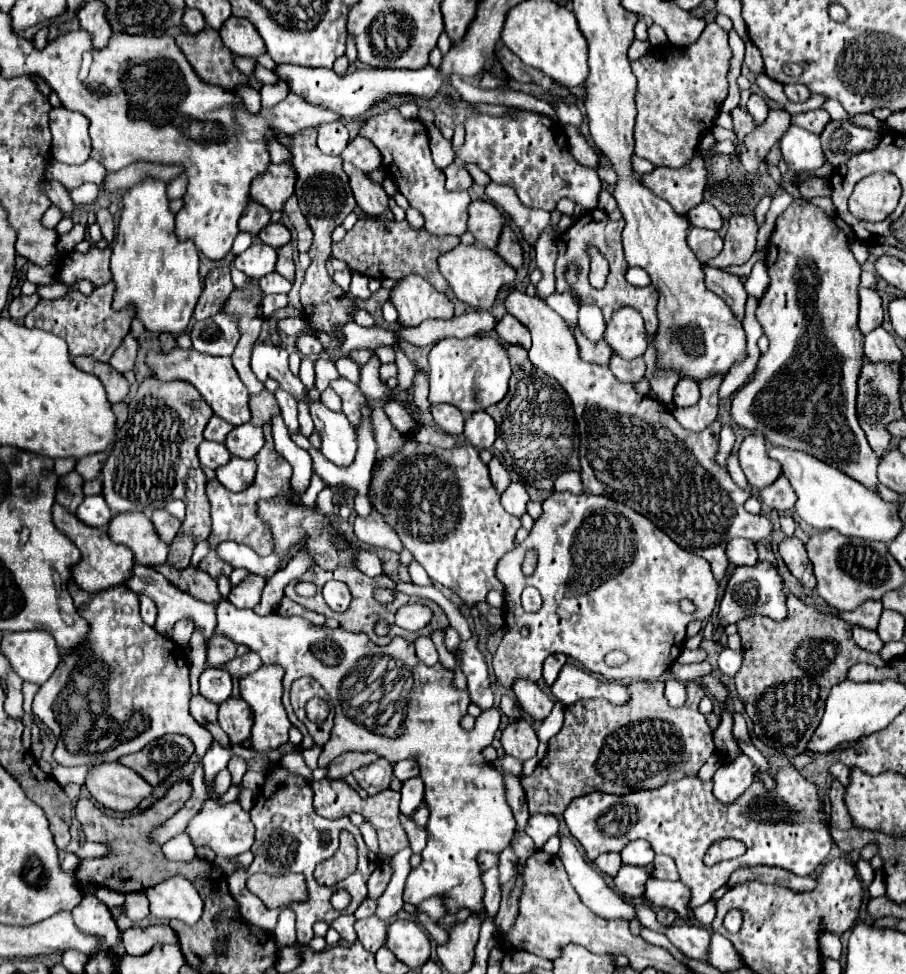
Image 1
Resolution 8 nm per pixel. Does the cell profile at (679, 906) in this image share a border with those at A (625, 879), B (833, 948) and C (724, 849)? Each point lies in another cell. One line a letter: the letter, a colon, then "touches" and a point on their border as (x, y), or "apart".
A: touches (644, 887)
B: apart
C: apart

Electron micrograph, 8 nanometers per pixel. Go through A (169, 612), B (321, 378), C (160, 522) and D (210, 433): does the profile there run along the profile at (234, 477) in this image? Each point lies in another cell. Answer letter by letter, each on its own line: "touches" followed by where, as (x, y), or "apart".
A: apart
B: apart
C: apart
D: apart

